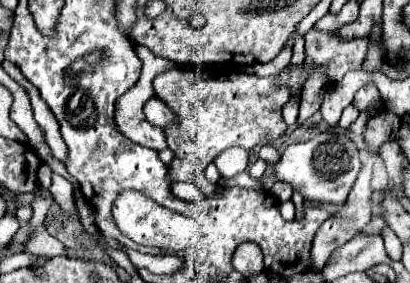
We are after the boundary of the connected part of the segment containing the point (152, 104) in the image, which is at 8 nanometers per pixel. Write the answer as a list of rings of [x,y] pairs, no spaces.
[[[152,97],[144,103],[144,115],[146,119],[152,123],[152,125],[158,125],[158,127],[166,127],[166,125],[172,125],[174,123],[174,115],[172,111],[158,99],[158,97]]]

